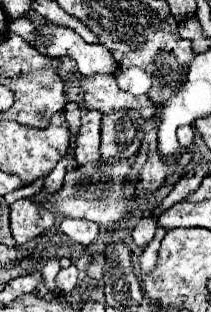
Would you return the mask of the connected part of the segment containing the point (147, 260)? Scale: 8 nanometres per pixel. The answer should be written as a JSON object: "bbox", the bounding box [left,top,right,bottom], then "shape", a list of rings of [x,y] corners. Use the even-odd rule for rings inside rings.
{"bbox":[139,226,165,276],"shape":[[[159,226],[159,230],[157,230],[157,234],[155,234],[155,238],[153,238],[153,242],[145,248],[145,252],[139,256],[139,268],[141,268],[141,276],[145,276],[147,272],[151,272],[151,268],[155,268],[155,262],[157,262],[157,250],[159,250],[159,242],[163,240],[163,236],[165,236],[165,228],[163,226]]]}

